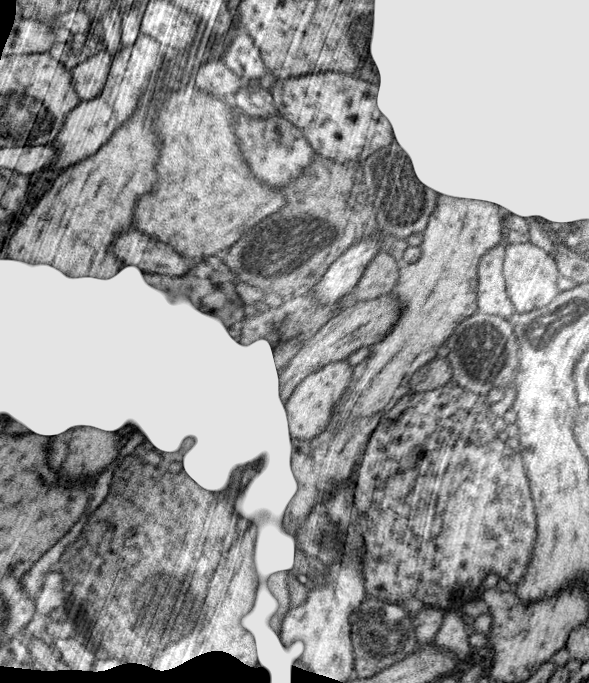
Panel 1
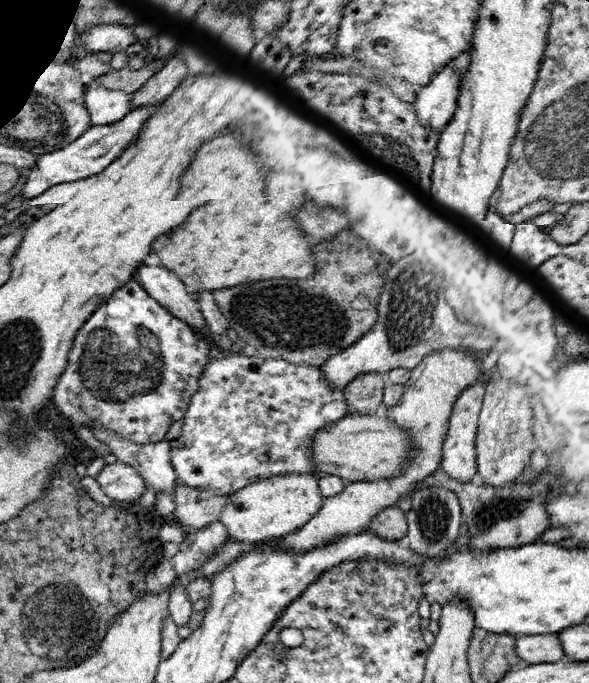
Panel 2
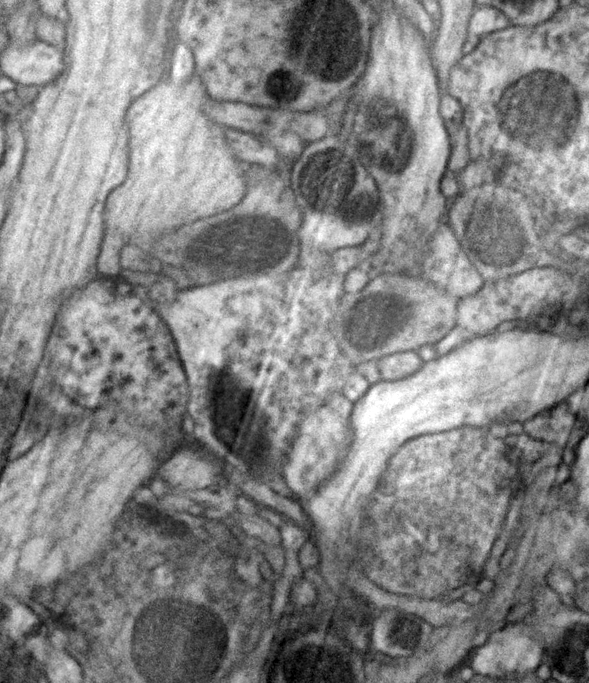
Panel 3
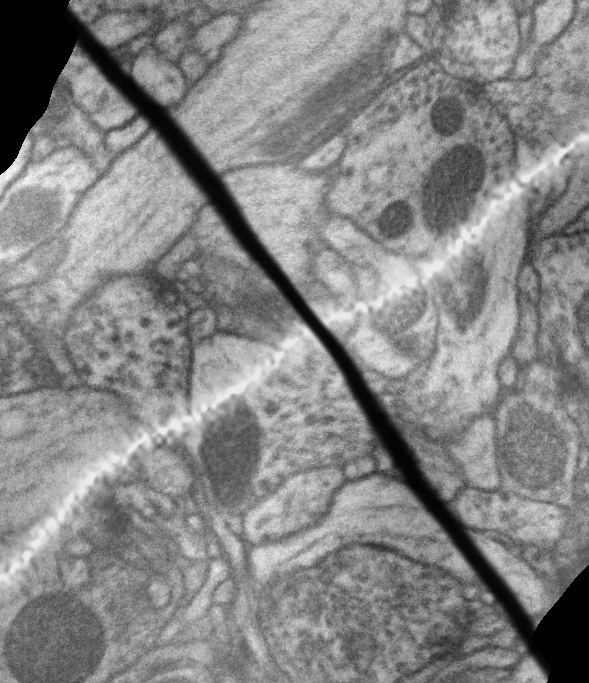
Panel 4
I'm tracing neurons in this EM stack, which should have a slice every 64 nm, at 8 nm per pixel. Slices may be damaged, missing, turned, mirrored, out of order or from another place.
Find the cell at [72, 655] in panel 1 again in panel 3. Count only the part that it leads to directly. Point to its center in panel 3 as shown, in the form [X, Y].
[68, 675]

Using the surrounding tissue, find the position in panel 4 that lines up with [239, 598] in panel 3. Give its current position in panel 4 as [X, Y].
[135, 615]

